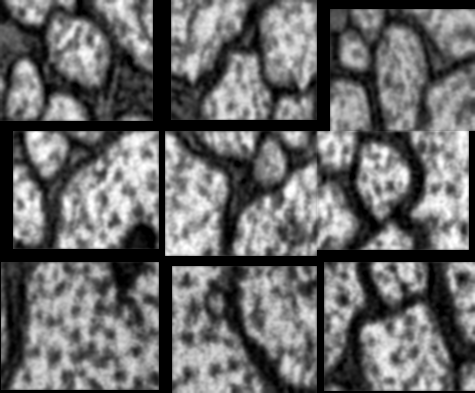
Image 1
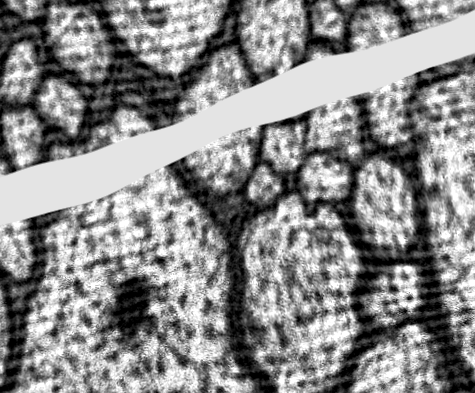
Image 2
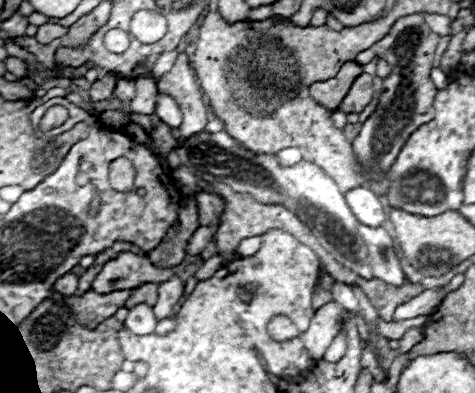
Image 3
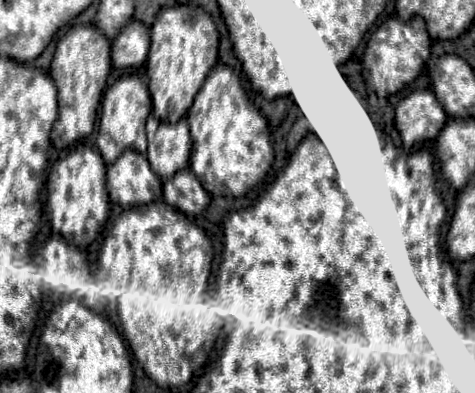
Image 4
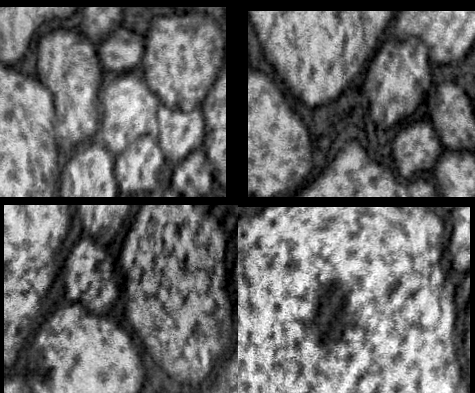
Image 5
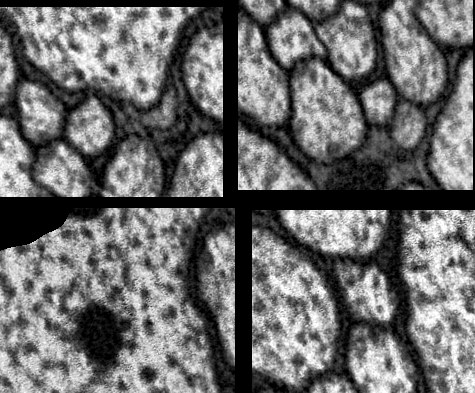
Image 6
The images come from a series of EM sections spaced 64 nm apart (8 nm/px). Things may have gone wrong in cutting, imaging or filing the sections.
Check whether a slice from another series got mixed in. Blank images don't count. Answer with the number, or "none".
3

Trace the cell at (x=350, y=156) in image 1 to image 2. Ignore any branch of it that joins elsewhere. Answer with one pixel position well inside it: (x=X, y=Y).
(x=323, y=178)

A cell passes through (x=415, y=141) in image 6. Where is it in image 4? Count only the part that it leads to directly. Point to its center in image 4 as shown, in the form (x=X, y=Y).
(x=116, y=9)

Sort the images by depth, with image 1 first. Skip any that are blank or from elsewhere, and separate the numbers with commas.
1, 2, 5, 4, 6

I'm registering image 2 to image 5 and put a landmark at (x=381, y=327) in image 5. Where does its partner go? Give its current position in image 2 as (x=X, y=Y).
(x=89, y=330)

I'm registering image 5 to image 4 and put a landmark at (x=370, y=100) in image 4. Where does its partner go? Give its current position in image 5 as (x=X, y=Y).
(x=369, y=134)

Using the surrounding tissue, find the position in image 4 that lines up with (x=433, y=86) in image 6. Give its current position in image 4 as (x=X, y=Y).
(x=75, y=41)

